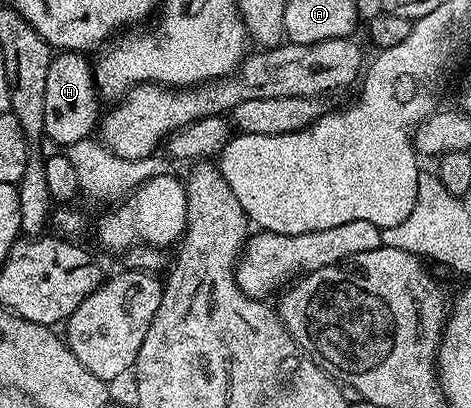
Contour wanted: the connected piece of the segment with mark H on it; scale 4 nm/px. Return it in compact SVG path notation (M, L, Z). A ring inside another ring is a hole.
M60 52L53 57L46 72L46 120L43 137L65 148L89 137L102 117L102 99L96 89L94 66L83 53ZM92 130L92 131L91 131Z

